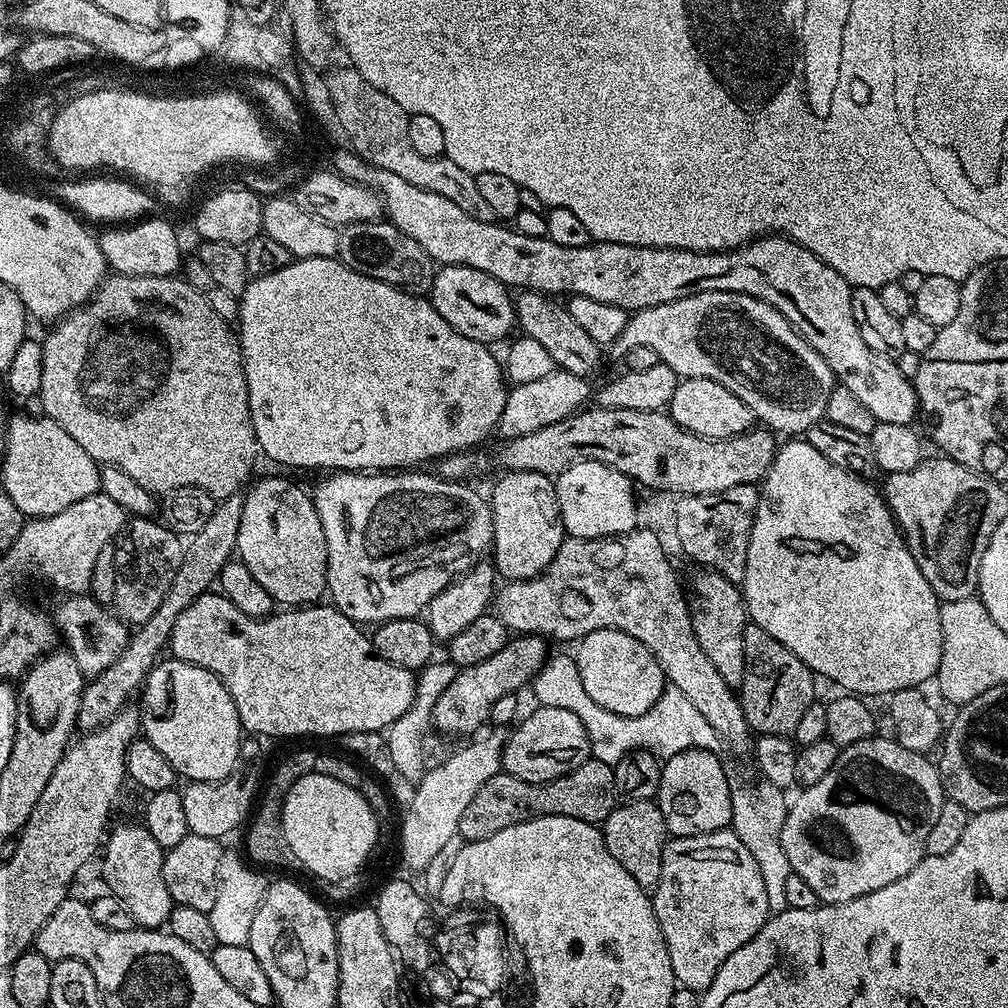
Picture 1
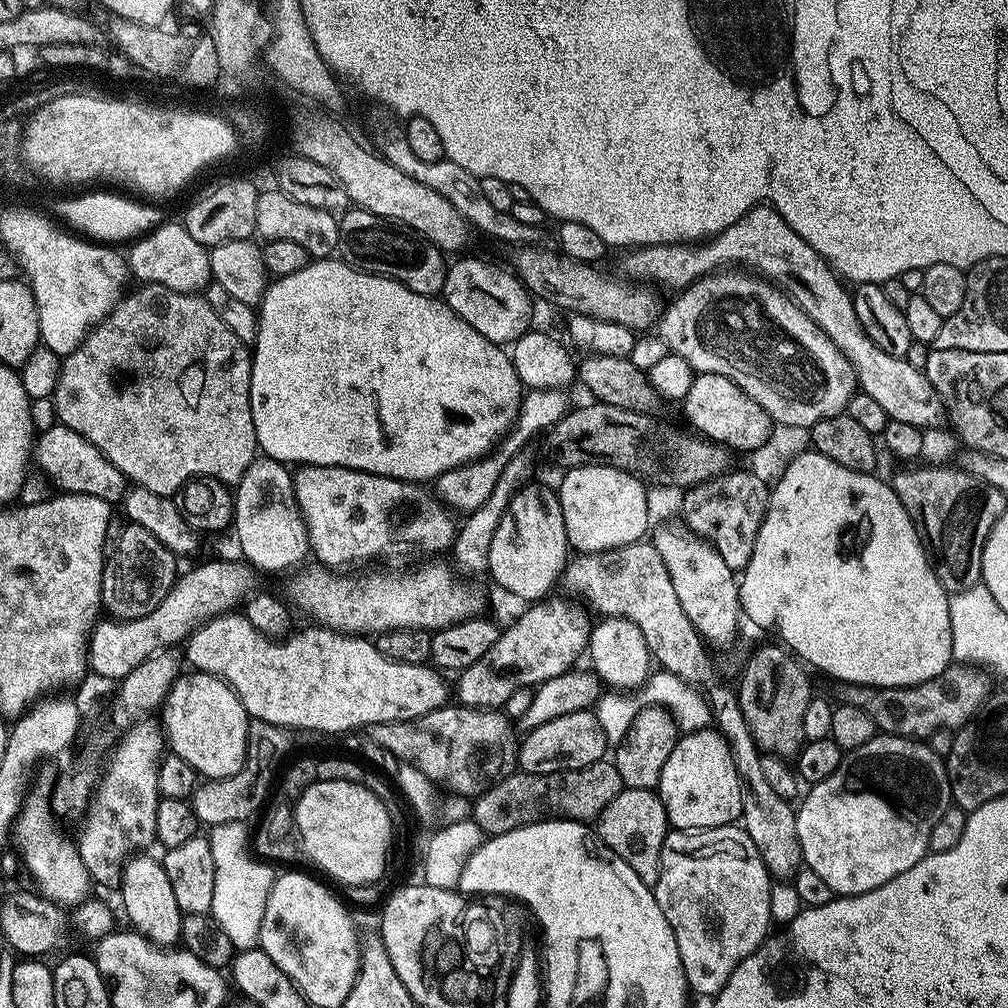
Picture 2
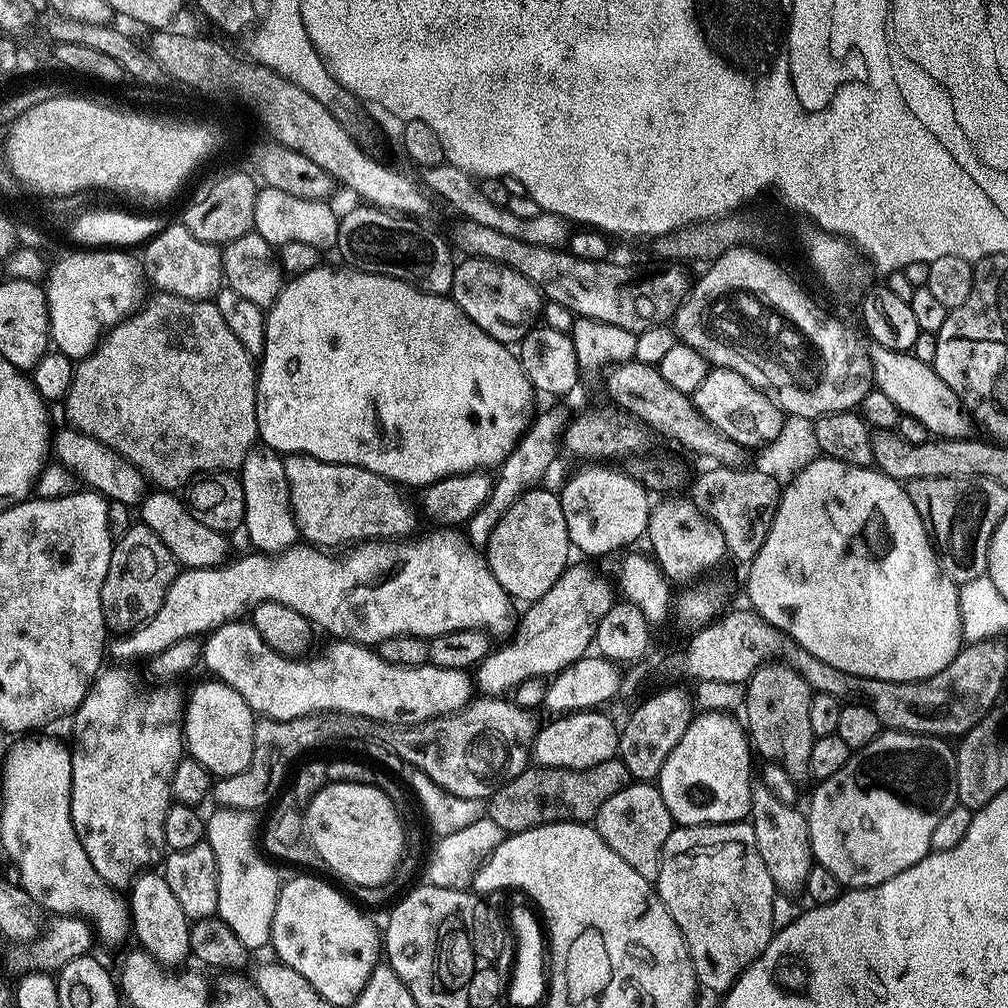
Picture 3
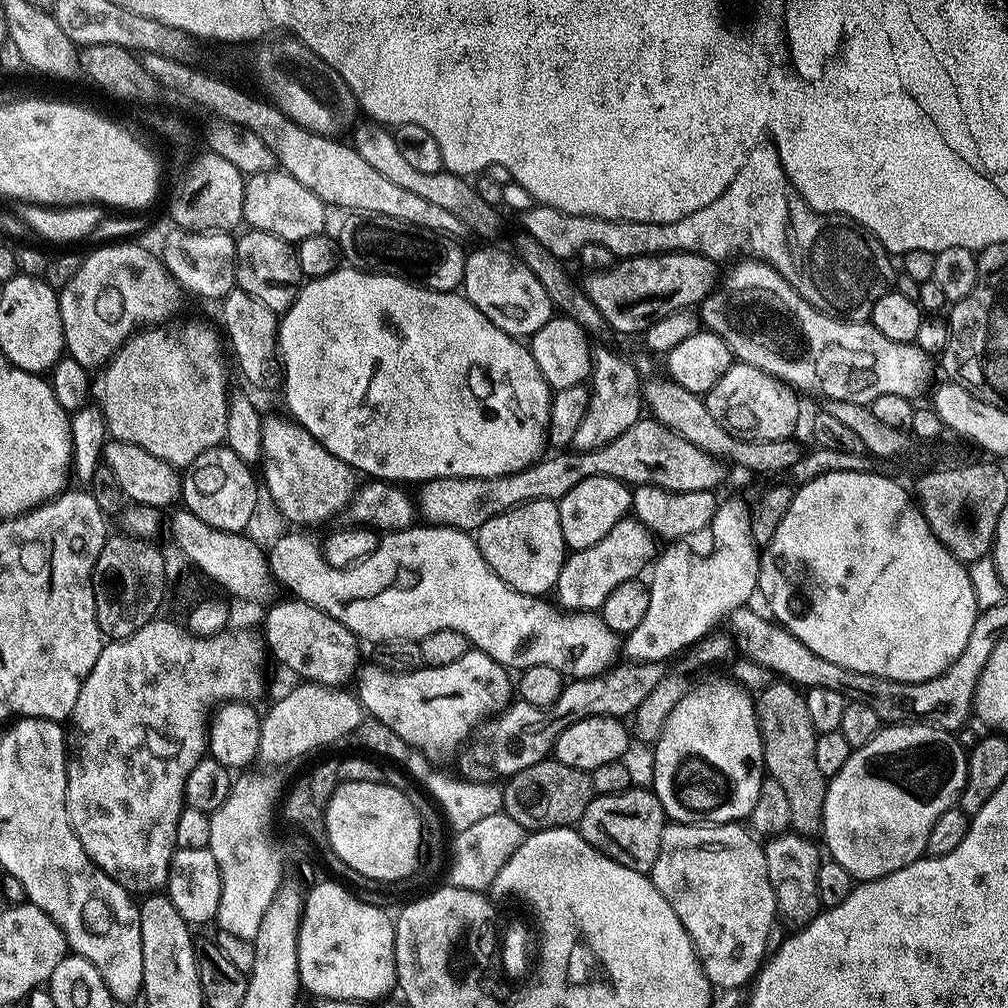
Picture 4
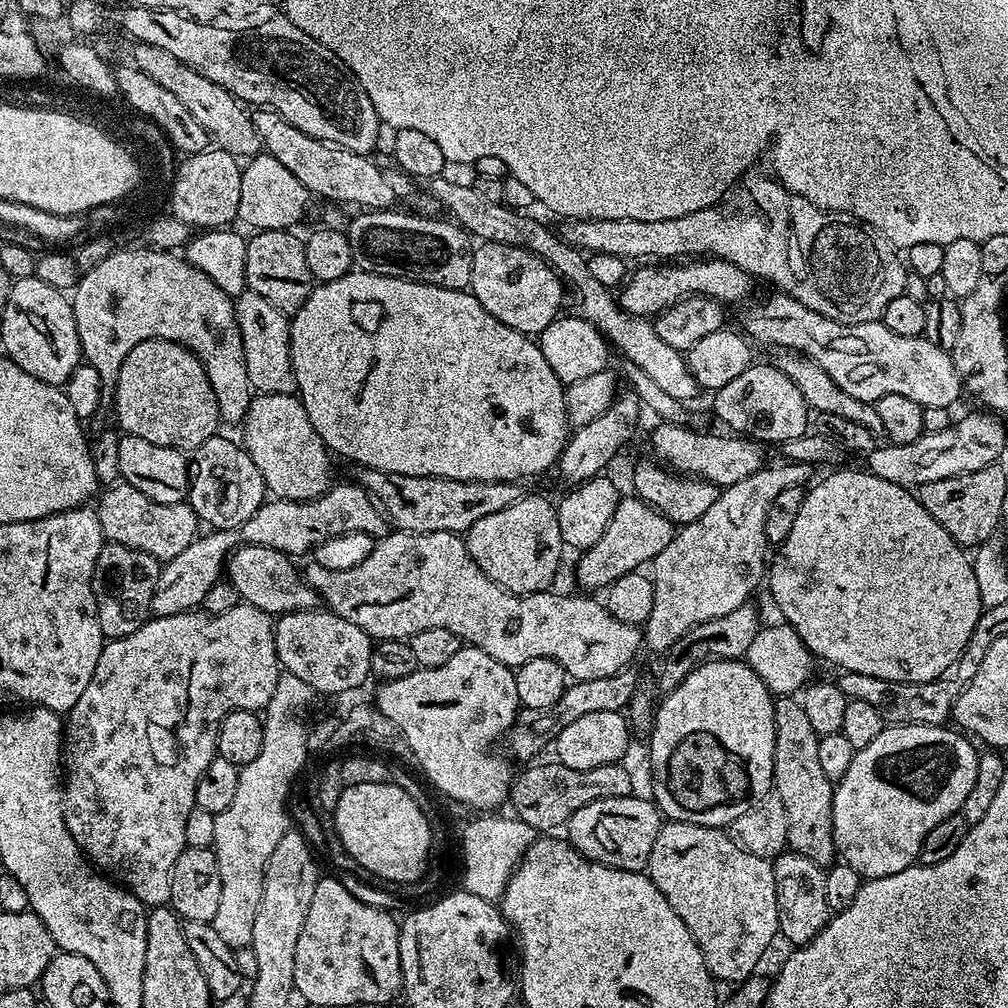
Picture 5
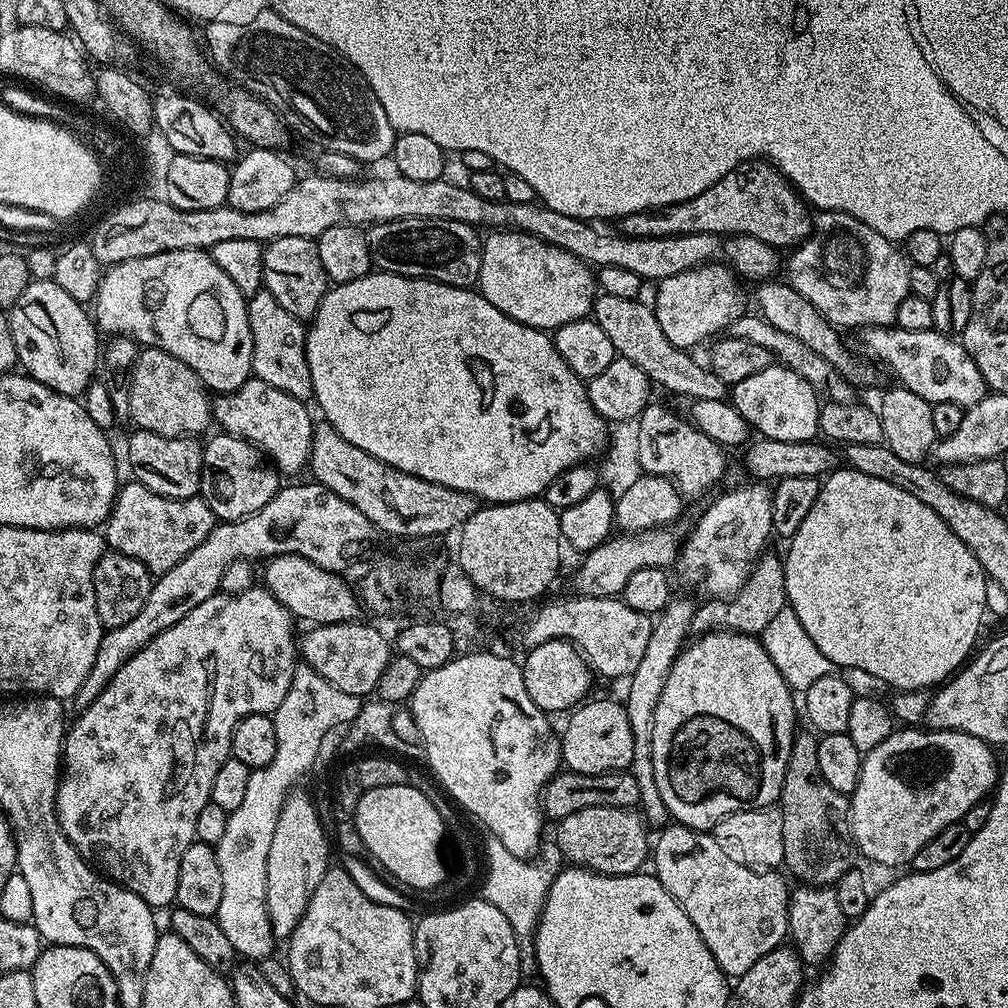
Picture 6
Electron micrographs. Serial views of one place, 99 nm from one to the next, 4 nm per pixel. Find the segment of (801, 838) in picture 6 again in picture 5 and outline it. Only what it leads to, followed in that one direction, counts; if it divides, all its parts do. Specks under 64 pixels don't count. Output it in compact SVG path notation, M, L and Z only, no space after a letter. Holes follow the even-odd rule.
M782 696L775 701L774 770L772 782L775 795L786 806L788 848L810 858L815 864L828 866L837 859L834 830L832 829L832 793L834 782L826 778L818 759L821 736L810 726L810 717L799 699Z

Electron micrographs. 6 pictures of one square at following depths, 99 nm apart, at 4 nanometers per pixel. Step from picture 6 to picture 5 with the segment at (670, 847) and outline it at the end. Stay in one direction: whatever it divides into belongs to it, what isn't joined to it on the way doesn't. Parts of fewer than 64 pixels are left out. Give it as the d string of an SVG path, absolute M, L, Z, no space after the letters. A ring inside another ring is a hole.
M674 820L661 823L660 833L654 842L654 850L652 851L650 879L654 882L654 886L658 886L658 890L666 898L666 902L670 902L670 906L678 914L678 918L682 918L682 922L686 922L690 934L695 938L697 946L702 950L708 972L713 978L720 982L723 982L723 980L743 982L759 969L756 967L759 966L760 959L767 954L768 947L772 944L772 939L777 939L780 930L778 894L776 893L776 879L774 878L771 860L763 860L762 858L758 858L754 854L747 852L745 848L740 847L740 845L736 843L735 839L733 839L724 828L707 828L701 824L683 824L681 820Z

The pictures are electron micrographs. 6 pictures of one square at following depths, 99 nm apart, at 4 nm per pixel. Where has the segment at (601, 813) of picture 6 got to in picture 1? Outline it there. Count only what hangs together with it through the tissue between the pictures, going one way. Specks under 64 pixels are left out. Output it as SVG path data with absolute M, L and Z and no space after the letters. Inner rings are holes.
M651 800L621 803L604 820L602 831L610 854L618 858L618 863L625 868L626 874L630 874L630 878L634 878L634 882L638 882L638 886L645 890L655 889L662 870L662 850L670 839L659 803Z

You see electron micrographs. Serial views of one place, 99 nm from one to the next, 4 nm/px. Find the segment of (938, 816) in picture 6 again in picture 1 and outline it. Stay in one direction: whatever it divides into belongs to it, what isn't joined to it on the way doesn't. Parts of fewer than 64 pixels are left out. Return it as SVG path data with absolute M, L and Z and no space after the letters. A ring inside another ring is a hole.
M877 734L849 748L840 749L840 757L830 766L830 771L814 786L803 789L796 801L791 801L788 817L784 820L780 845L790 858L792 871L803 878L826 904L845 904L854 898L874 894L890 882L898 882L926 853L926 838L934 826L946 799L940 770L922 752L908 750L895 738L887 740Z

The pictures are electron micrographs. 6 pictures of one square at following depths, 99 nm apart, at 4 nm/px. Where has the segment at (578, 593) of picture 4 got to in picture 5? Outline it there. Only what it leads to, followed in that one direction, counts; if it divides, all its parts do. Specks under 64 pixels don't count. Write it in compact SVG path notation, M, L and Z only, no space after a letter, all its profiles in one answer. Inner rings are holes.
M635 494L625 495L614 510L614 518L610 518L610 526L606 526L602 538L598 538L594 546L583 549L581 556L584 557L576 564L576 576L584 587L581 589L607 589L609 584L622 578L622 574L630 574L651 565L656 556L670 546L676 534L677 529L672 521L657 508Z

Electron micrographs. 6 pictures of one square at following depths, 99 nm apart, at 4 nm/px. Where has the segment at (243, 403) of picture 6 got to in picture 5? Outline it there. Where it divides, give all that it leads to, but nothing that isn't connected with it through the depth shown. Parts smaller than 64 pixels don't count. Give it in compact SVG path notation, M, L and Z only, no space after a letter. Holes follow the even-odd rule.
M269 392L253 395L242 431L244 431L243 447L247 448L254 466L258 466L264 479L265 489L273 497L282 500L313 500L332 488L334 484L334 478L332 478L333 457L330 455L328 447L322 442L318 430L314 430L304 405L295 395L287 396Z

